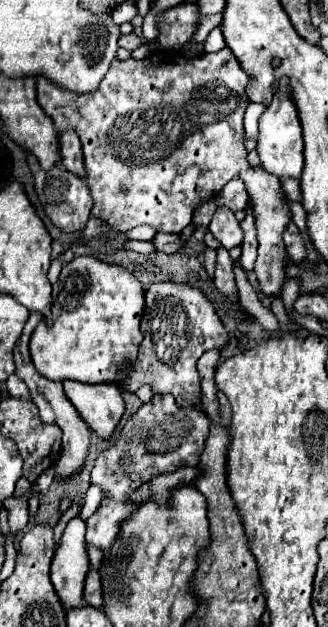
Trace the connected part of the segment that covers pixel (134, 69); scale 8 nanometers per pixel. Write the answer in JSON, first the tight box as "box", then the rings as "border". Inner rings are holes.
{"box":[37,48,293,296],"border":[[[227,48],[201,54],[197,58],[183,56],[181,52],[161,50],[153,52],[145,60],[115,60],[109,74],[105,74],[101,86],[93,94],[69,94],[65,90],[57,90],[57,86],[49,86],[45,78],[37,78],[37,102],[49,116],[53,116],[59,132],[77,132],[85,154],[87,186],[95,202],[93,214],[107,220],[119,232],[127,232],[141,224],[149,224],[157,232],[181,232],[187,224],[191,224],[193,212],[201,202],[217,196],[229,180],[241,178],[249,188],[249,198],[257,220],[257,284],[265,296],[279,296],[287,266],[283,232],[293,214],[279,178],[269,174],[263,166],[251,166],[247,162],[243,130],[243,114],[245,106],[249,104],[245,94],[247,84],[249,74],[243,72],[241,64]],[[201,116],[203,128],[197,128]]]}

